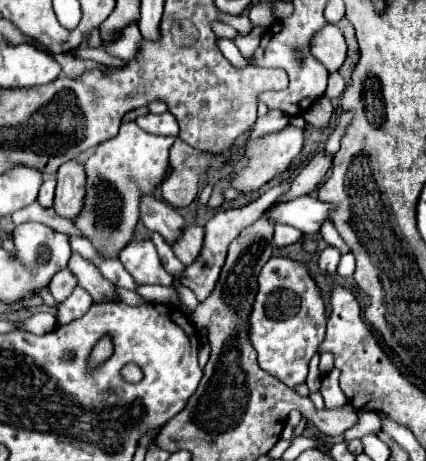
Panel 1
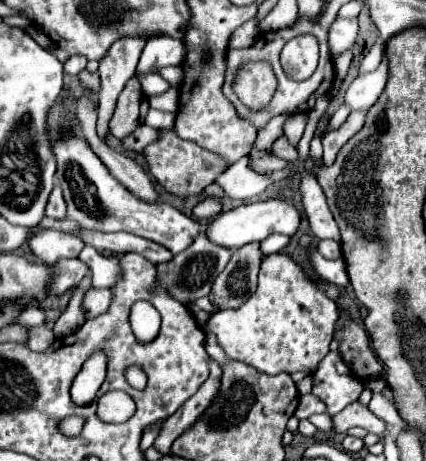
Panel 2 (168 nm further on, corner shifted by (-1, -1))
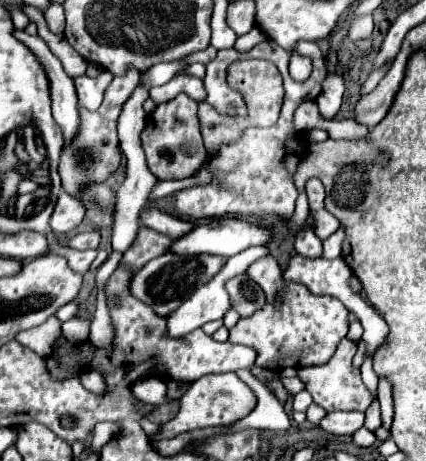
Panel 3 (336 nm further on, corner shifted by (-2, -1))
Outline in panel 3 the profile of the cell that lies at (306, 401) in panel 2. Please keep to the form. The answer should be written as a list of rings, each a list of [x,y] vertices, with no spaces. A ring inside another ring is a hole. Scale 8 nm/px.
[[[311,403],[309,409],[307,409],[307,421],[313,423],[313,425],[317,425],[325,415],[327,415],[327,411],[323,407],[319,407],[317,403]]]

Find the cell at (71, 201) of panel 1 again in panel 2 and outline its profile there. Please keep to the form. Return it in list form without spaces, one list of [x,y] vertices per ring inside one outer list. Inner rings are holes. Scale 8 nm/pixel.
[[[66,135],[54,145],[56,177],[64,193],[68,207],[68,219],[76,219],[82,227],[92,231],[126,231],[150,241],[156,241],[170,249],[174,255],[186,251],[200,233],[200,223],[186,217],[168,203],[148,205],[126,191],[108,171],[106,165],[90,151],[88,143],[80,135]]]

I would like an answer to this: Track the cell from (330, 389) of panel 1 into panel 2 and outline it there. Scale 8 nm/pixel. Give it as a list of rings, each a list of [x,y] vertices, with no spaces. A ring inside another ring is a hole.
[[[328,353],[326,359],[320,363],[320,367],[314,373],[314,389],[312,393],[320,397],[330,415],[340,413],[348,403],[356,401],[362,393],[362,383],[354,379],[352,375],[338,375],[336,361],[340,361],[338,353]]]

